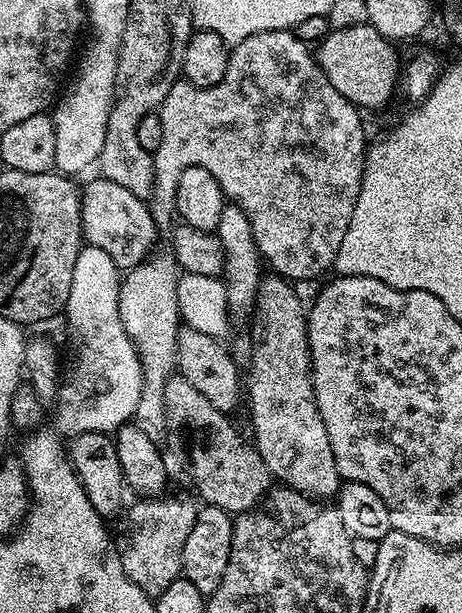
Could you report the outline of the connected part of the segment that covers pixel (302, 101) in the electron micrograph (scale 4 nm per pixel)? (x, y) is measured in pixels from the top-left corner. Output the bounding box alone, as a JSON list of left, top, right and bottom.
[148,30,368,284]

